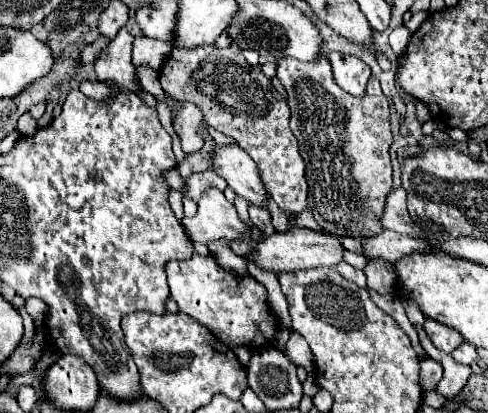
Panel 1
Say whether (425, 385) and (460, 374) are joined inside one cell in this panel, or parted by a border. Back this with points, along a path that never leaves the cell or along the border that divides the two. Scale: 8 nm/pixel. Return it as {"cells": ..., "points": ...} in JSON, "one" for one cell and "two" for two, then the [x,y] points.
{"cells":"two","points":[[429,358],[434,359],[434,361],[440,363],[440,365],[443,367],[443,377],[439,380],[439,383],[437,384],[435,390]]}

